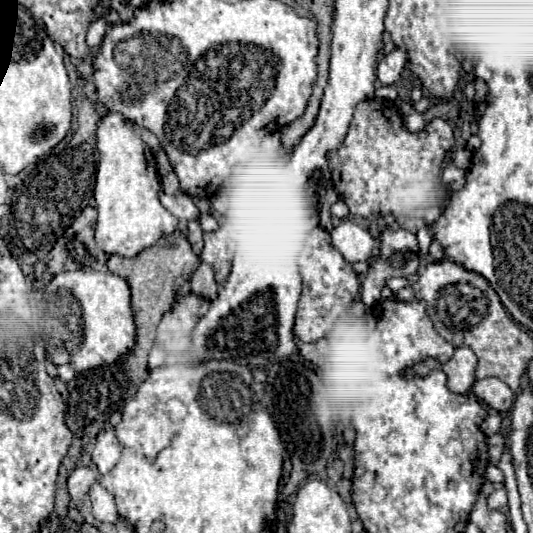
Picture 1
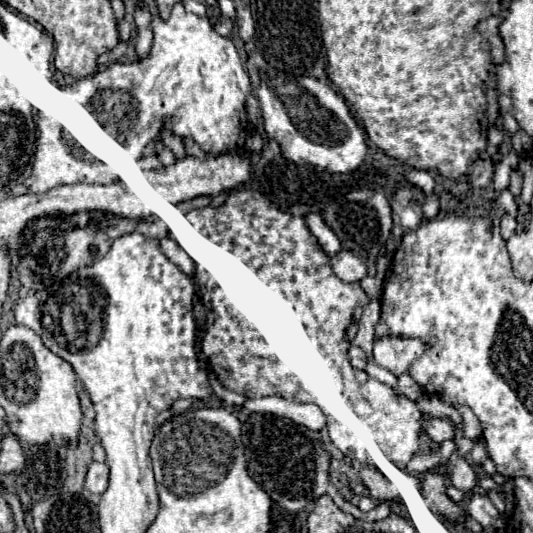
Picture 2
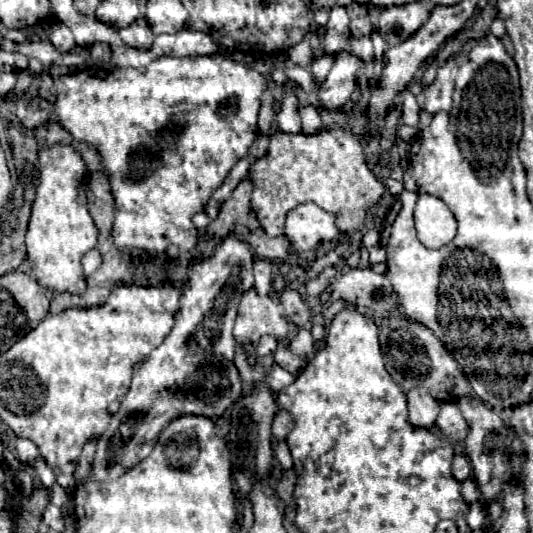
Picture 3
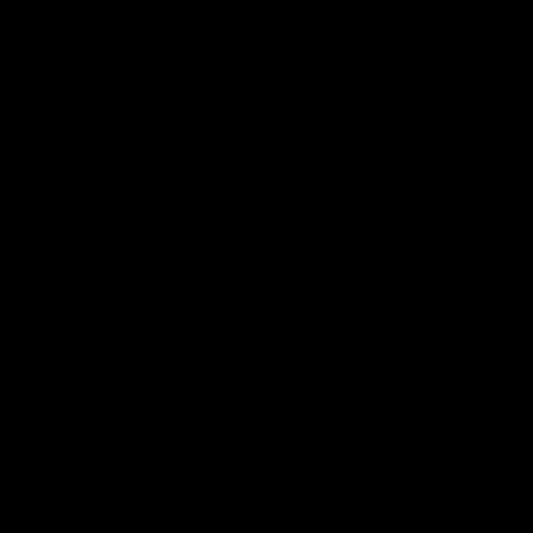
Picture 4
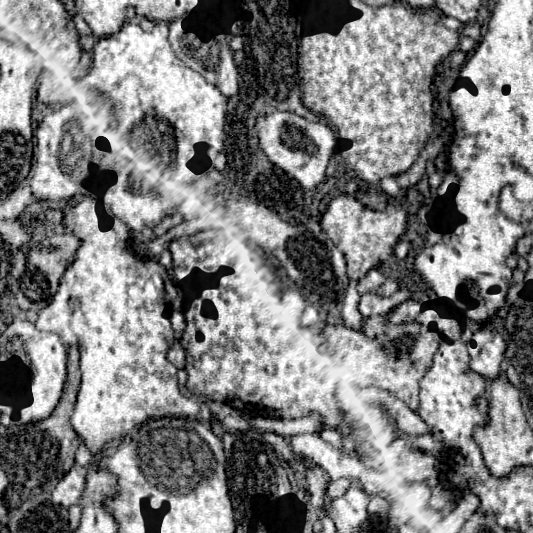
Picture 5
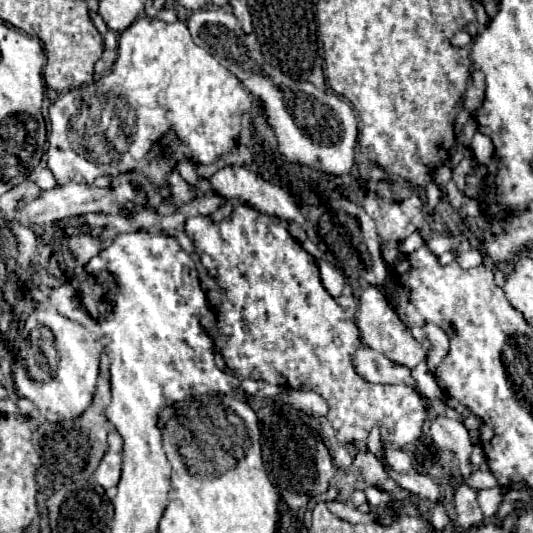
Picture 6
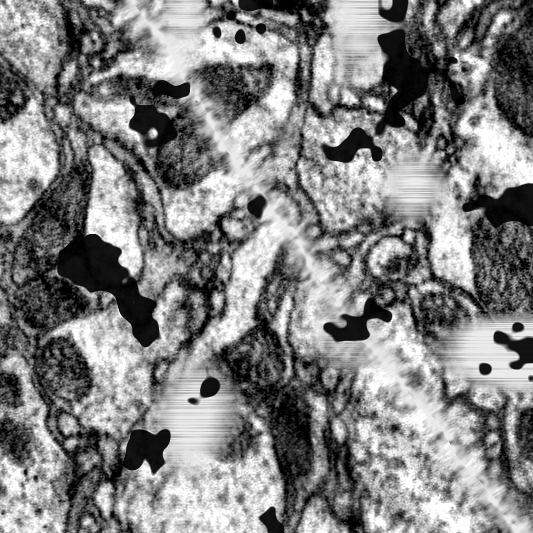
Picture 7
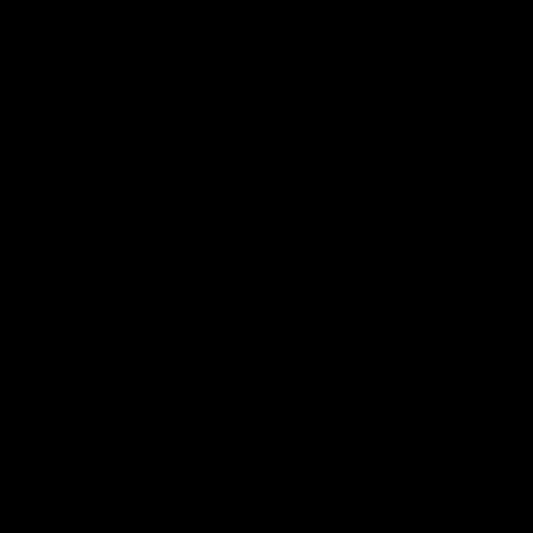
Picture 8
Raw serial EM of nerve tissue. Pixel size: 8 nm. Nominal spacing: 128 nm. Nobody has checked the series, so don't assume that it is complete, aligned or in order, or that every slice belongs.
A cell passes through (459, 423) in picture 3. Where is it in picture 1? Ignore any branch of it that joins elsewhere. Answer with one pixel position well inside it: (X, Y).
(498, 395)

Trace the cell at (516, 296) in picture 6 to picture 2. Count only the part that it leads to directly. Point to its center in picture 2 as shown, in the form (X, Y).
(531, 254)

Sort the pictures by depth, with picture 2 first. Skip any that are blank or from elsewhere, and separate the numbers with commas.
2, 6, 5, 1, 7, 3

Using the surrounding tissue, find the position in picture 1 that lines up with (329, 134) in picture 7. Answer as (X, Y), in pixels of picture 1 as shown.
(356, 119)

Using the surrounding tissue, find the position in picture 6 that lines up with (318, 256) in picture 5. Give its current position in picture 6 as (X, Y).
(352, 234)

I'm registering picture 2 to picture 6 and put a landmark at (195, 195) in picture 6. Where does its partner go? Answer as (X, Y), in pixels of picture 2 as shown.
(201, 190)

